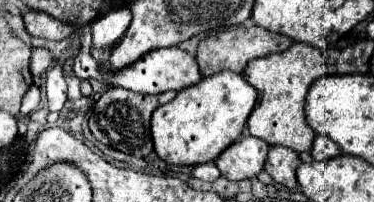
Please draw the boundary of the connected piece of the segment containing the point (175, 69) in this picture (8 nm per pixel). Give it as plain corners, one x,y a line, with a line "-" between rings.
92,23
83,25
77,29
77,33
81,35
81,51
77,53
77,57
73,59
73,71
79,79
97,79
101,83
107,83
111,87
123,87
135,93
143,93
143,95
159,95
165,93
169,89
181,91
197,81
201,81
201,73
197,67
197,61
193,55
189,55
187,51
179,49
179,47
165,47
165,49
153,49
151,53
145,53
143,57
139,57
137,61
133,61
131,65
117,69
117,71
107,71
103,69
93,57
91,57
92,48

